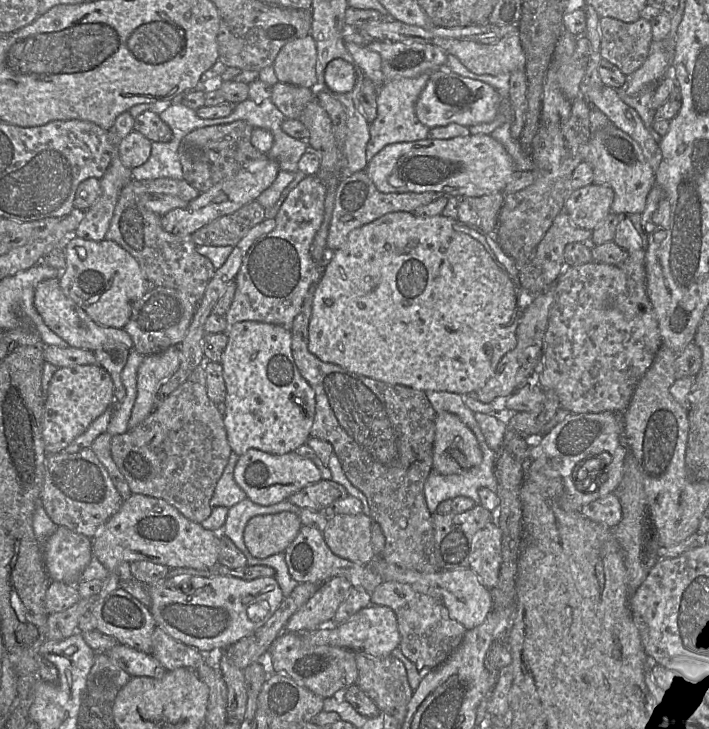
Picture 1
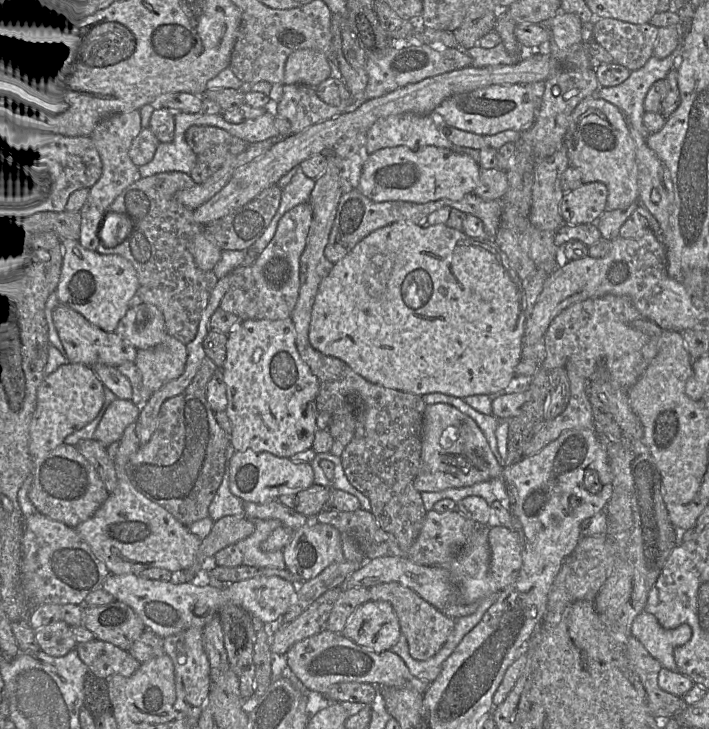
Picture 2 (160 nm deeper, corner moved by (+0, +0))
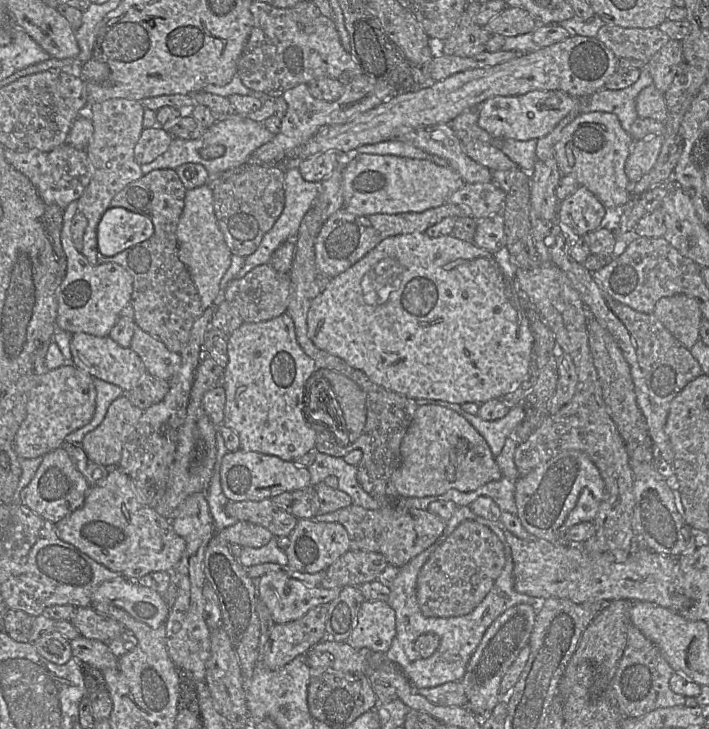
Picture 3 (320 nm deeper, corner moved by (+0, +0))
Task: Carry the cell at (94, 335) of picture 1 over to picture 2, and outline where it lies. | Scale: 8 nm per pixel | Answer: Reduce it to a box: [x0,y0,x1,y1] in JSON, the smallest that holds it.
[53,304,137,367]

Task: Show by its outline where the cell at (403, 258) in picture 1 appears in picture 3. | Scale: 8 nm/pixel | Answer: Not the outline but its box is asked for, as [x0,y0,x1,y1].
[307,232,534,405]

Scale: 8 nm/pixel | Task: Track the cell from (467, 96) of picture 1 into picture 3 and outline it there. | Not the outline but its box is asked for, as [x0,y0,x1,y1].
[477,90,579,140]

